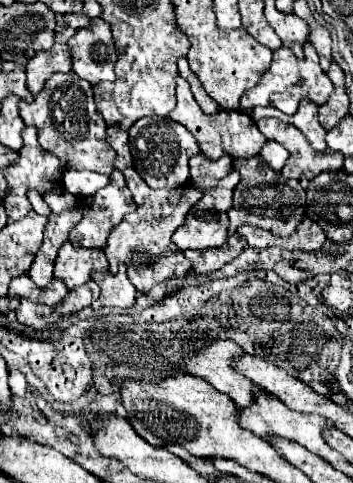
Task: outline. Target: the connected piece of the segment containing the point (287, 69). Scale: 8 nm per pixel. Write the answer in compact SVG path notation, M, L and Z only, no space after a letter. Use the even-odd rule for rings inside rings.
M305 44L305 58L299 60L293 56L293 52L289 52L289 48L279 48L273 52L273 62L269 72L265 72L265 76L261 76L259 84L251 90L247 90L241 96L241 110L249 110L255 106L273 106L285 114L293 114L297 112L297 104L301 100L311 100L319 106L325 104L325 100L329 100L333 92L333 84L327 78L327 74L321 70L319 66L319 56L315 52L315 48L311 44Z

